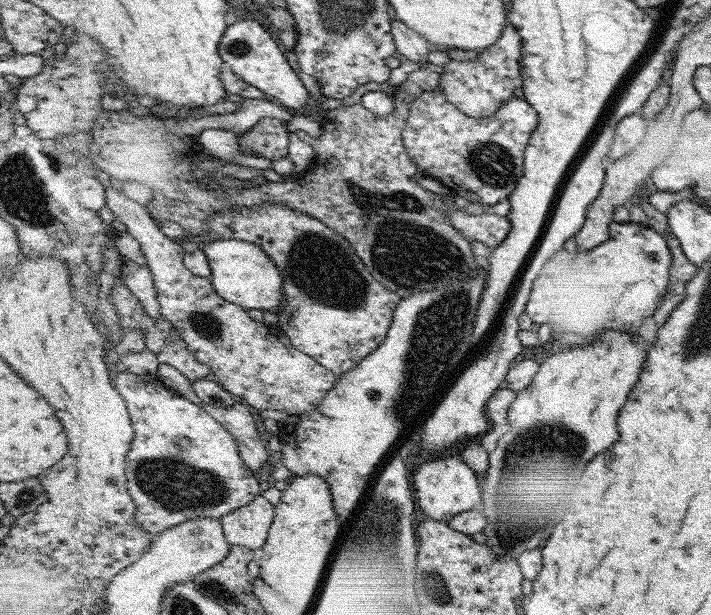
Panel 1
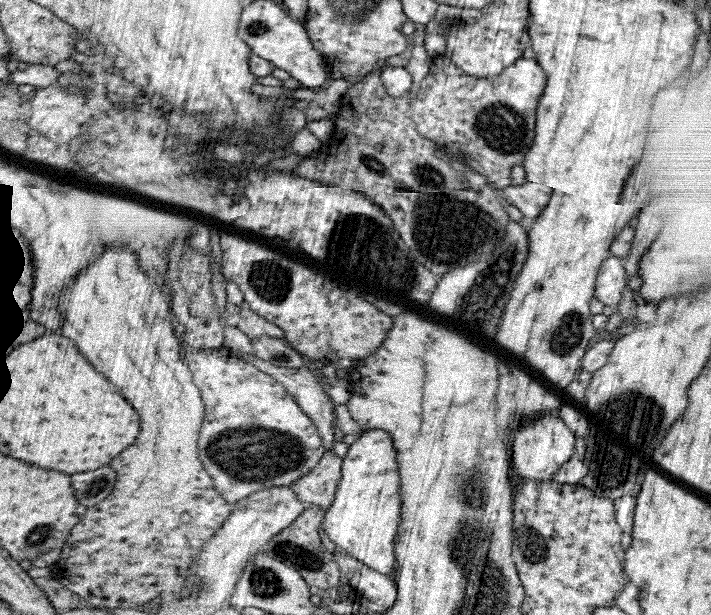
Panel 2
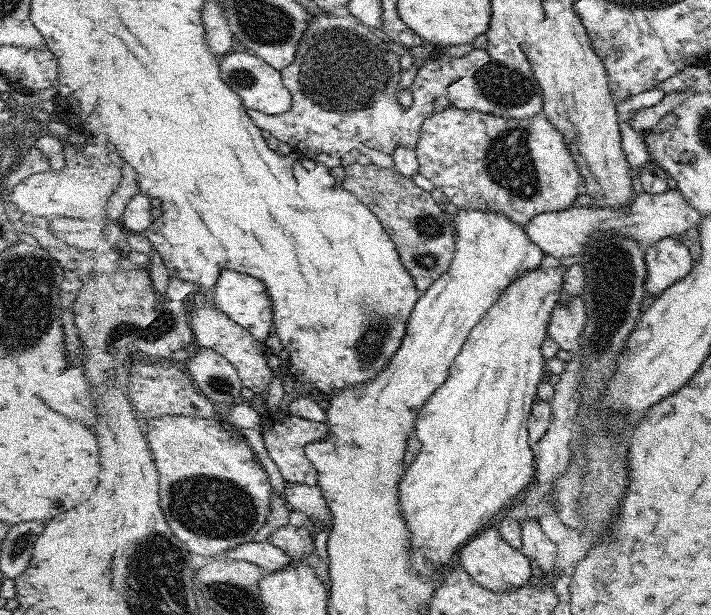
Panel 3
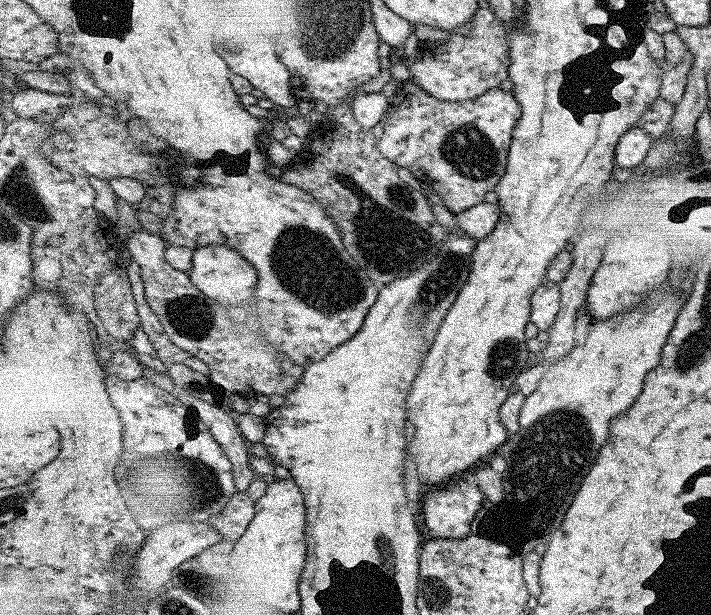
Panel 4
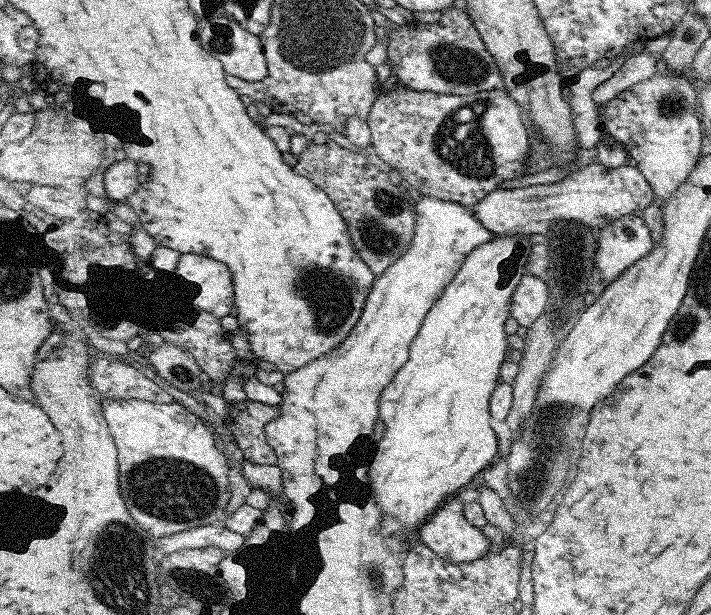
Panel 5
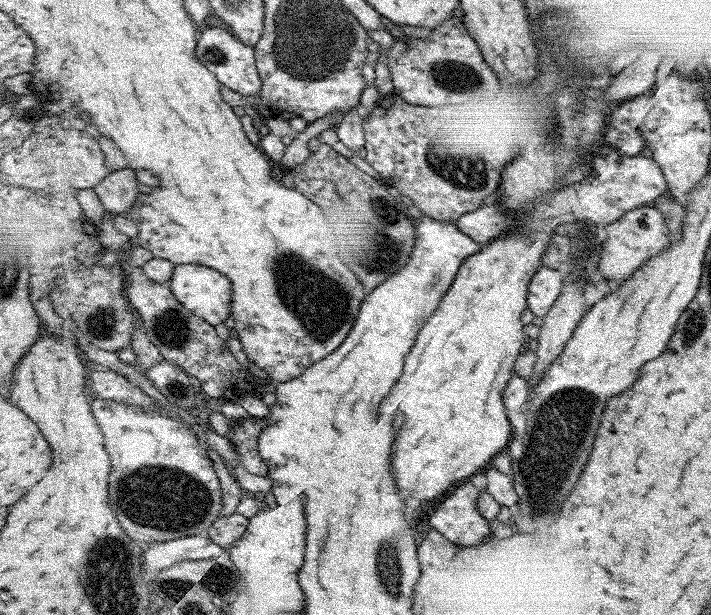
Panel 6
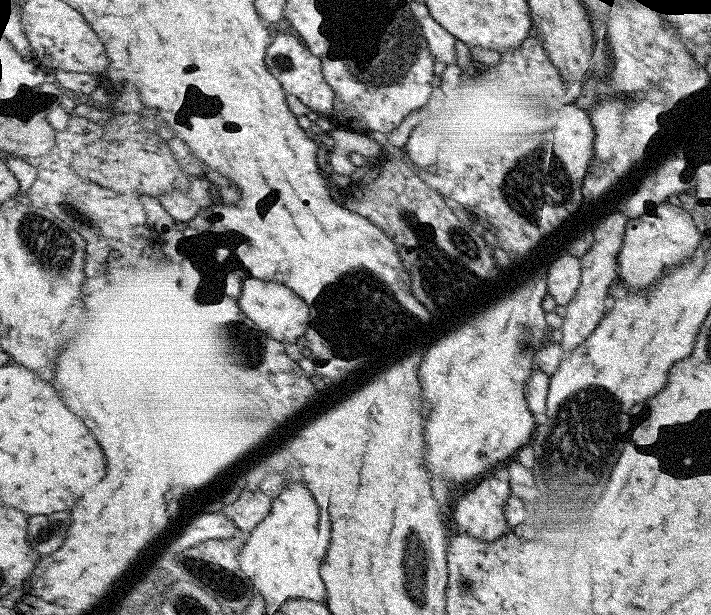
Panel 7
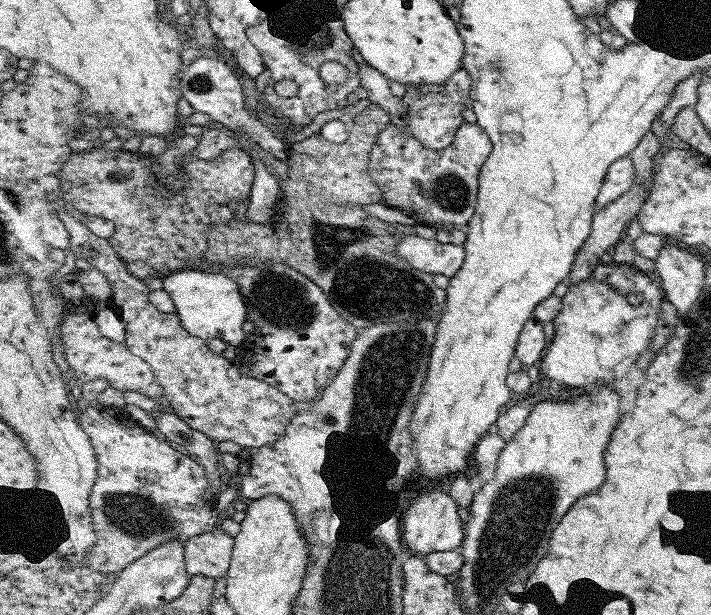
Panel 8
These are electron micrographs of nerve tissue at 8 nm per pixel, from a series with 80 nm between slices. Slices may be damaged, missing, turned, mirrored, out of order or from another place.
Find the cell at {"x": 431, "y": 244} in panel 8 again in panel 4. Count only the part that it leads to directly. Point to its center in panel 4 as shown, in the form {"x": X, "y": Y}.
{"x": 480, "y": 221}

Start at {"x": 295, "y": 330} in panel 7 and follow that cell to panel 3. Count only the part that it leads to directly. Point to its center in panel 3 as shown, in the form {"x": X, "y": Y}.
{"x": 245, "y": 298}

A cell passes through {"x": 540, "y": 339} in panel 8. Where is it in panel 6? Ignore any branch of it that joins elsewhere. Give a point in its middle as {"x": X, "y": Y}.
{"x": 545, "y": 290}

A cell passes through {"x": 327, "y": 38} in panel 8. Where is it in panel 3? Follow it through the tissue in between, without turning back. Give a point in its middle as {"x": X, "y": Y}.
{"x": 345, "y": 84}

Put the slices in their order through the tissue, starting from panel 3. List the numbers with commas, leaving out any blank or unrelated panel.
3, 5, 6, 7, 4, 2, 1, 8

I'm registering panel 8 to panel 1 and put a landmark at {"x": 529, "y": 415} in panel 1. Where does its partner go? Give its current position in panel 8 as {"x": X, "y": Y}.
{"x": 514, "y": 456}

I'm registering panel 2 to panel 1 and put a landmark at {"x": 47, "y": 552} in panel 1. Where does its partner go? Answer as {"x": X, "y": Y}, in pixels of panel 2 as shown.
{"x": 127, "y": 533}

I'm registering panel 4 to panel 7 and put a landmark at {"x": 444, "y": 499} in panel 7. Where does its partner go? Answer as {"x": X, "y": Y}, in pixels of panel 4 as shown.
{"x": 412, "y": 511}

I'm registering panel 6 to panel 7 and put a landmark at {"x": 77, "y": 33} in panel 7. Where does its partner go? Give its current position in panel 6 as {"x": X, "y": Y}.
{"x": 12, "y": 34}

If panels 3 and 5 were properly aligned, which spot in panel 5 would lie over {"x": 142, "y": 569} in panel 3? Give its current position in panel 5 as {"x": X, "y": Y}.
{"x": 102, "y": 555}

